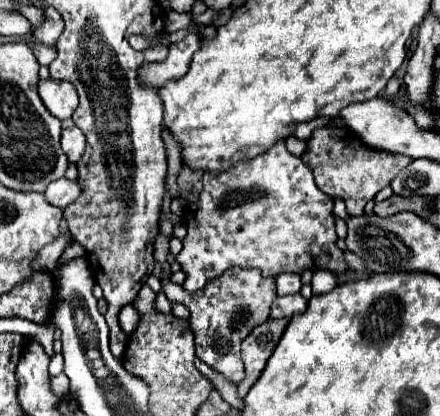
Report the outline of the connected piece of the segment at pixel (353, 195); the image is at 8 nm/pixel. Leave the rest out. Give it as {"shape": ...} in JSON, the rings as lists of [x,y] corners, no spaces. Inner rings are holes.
{"shape":[[[343,126],[317,128],[307,140],[307,150],[301,160],[313,170],[317,188],[331,198],[341,198],[351,216],[361,216],[365,204],[373,200],[381,188],[389,186],[391,180],[411,162],[409,156],[367,148],[355,138],[355,134],[349,136]]]}

